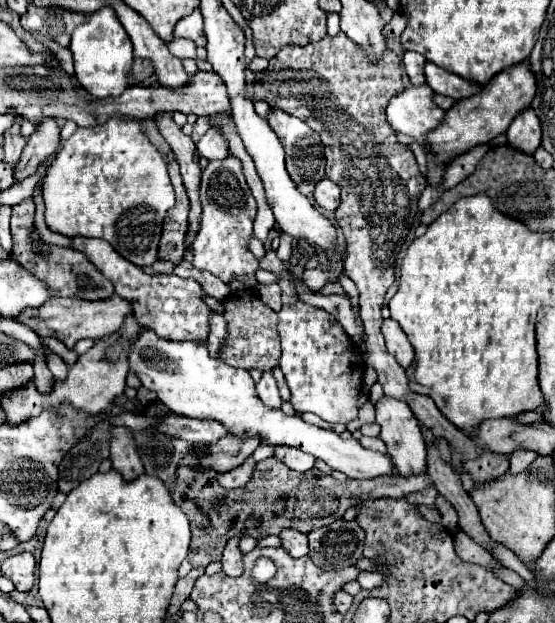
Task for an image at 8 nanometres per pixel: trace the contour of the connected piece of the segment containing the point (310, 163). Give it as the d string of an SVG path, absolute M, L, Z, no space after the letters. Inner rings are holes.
M272 109L268 123L286 151L286 169L294 183L320 181L326 171L326 155L320 135L302 119Z

